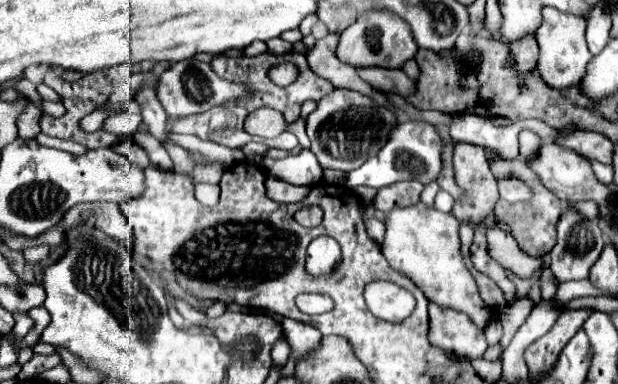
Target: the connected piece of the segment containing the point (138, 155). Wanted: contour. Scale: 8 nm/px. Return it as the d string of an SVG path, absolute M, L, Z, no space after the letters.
M124 139L124 141L116 143L116 145L112 147L112 149L114 149L114 151L118 151L120 155L128 157L128 159L130 159L132 163L140 165L142 169L150 165L150 161L148 161L148 155L146 155L146 151L144 151L142 147L138 147L138 145L136 145L134 141L130 141L130 139Z

